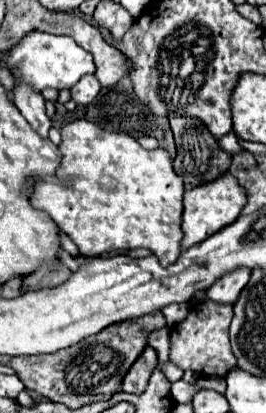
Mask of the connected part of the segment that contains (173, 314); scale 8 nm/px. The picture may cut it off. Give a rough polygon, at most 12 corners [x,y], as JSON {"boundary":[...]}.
{"boundary":[[169,304],[161,308],[167,326],[179,324],[189,314],[187,304]]}

